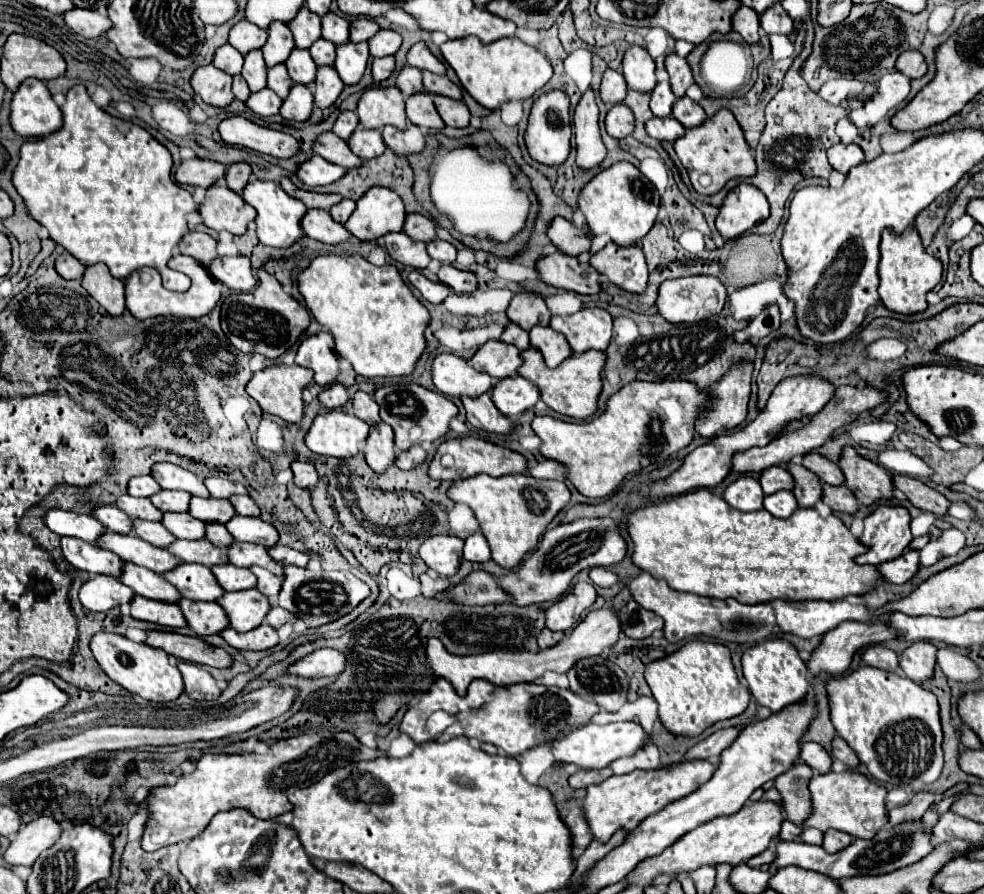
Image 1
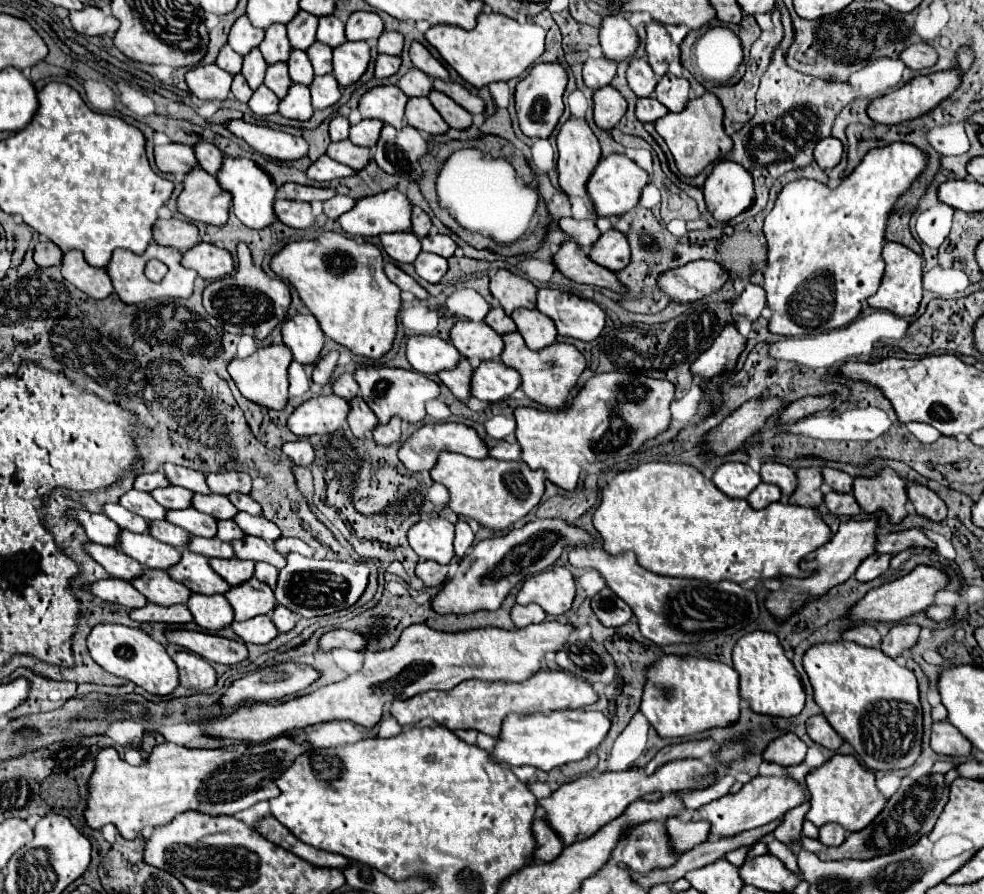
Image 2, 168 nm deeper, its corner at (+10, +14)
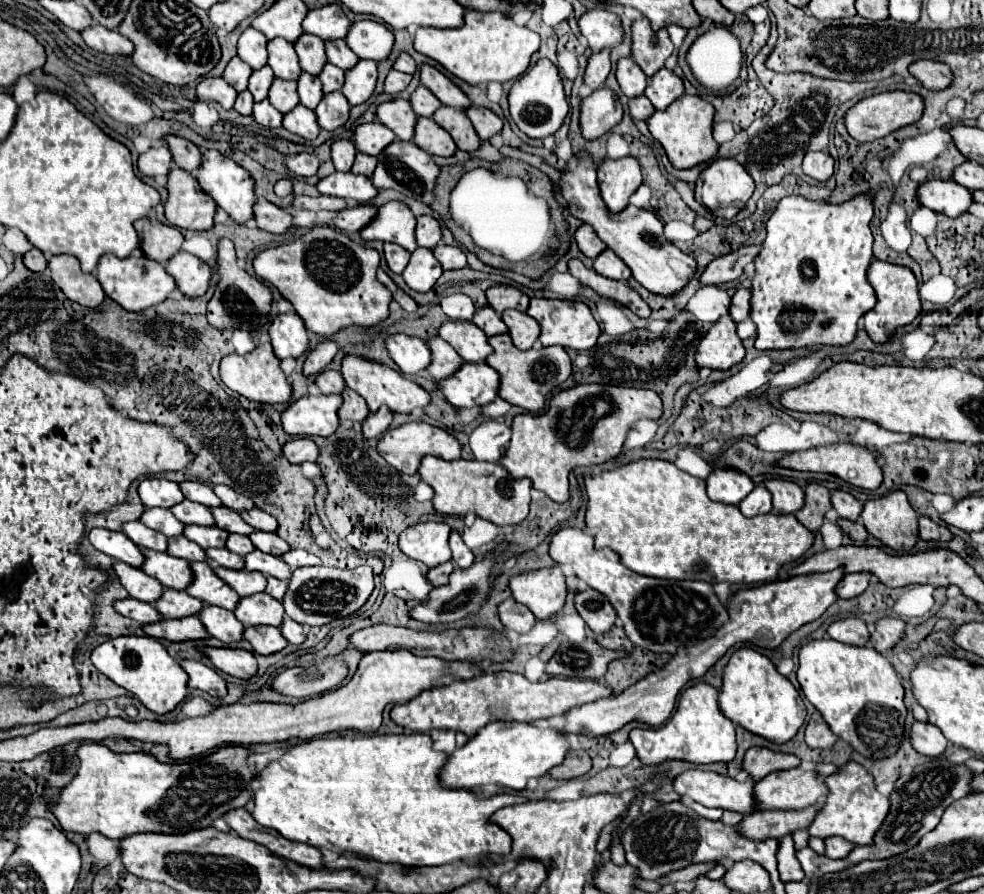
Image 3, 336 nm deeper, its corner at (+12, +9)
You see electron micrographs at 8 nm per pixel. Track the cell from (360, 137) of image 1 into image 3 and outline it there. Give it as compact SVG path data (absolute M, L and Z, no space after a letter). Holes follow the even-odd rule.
M377 120L361 124L355 130L355 148L363 154L377 156L393 140L395 140L395 134L389 128L385 128L385 124L381 124Z

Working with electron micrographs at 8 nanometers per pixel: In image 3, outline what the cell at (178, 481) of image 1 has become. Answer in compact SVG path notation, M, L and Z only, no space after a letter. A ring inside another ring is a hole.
M185 480L185 482L179 482L181 486L181 492L187 500L193 500L193 502L199 502L207 508L211 506L221 506L221 500L215 496L215 492L211 490L209 484L203 484L203 482L191 482L191 480Z

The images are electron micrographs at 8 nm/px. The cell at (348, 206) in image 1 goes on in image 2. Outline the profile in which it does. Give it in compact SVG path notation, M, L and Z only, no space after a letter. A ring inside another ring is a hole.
M335 195L335 197L331 197L329 201L325 201L323 207L325 207L325 215L327 215L329 219L337 219L337 217L341 217L343 213L351 211L351 209L355 207L355 201L353 201L351 197L339 197L339 195Z

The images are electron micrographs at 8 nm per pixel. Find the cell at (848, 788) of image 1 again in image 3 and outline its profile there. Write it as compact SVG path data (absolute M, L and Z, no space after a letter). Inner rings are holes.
M847 762L845 768L827 776L825 784L829 788L829 794L825 796L825 802L817 812L817 818L813 818L813 822L809 824L809 834L817 838L841 836L853 844L871 844L877 828L889 812L889 798L877 792L873 776L861 764Z

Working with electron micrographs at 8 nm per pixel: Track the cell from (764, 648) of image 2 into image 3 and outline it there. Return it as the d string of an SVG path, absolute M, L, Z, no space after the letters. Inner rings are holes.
M747 646L739 648L725 666L719 700L721 710L729 720L777 744L791 740L807 716L806 708L799 700L797 688L777 672L775 664L767 656Z

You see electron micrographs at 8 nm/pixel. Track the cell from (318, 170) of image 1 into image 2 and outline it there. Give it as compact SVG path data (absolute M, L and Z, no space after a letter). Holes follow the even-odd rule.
M323 155L319 161L315 161L309 169L307 169L307 177L313 179L313 181L333 181L333 179L343 179L343 177L353 177L357 171L343 165L343 163L337 163L333 161L331 157Z

